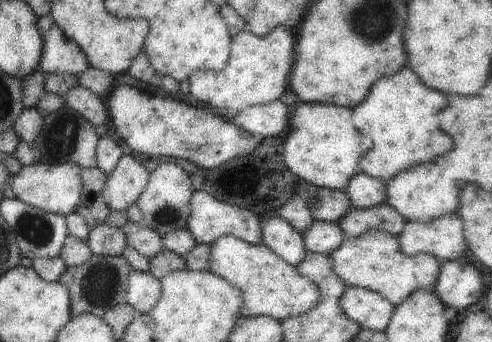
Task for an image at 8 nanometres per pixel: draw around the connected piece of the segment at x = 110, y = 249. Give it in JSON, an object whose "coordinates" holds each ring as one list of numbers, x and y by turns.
{"coordinates":[[107,223,90,227,86,238,86,245,92,254,101,256,121,255,127,244,125,233]]}

